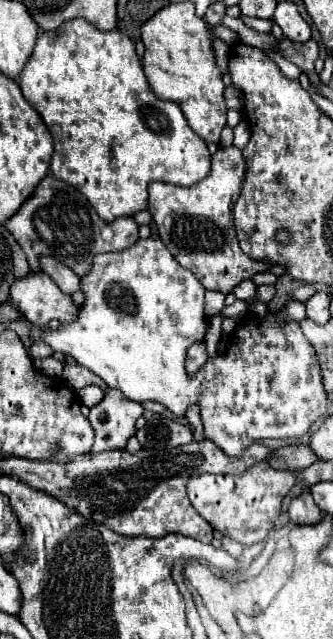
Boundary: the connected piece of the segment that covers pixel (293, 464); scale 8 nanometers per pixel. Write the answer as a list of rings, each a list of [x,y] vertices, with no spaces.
[[[283,446],[273,450],[273,454],[269,456],[269,464],[273,468],[283,468],[283,470],[303,470],[307,466],[311,466],[311,462],[315,462],[317,456],[313,454],[313,450],[309,446]]]

